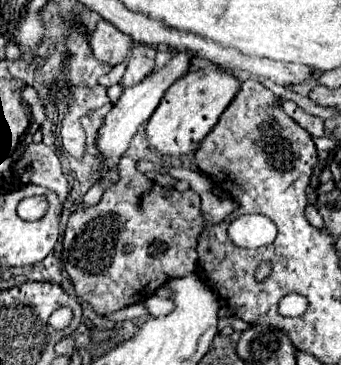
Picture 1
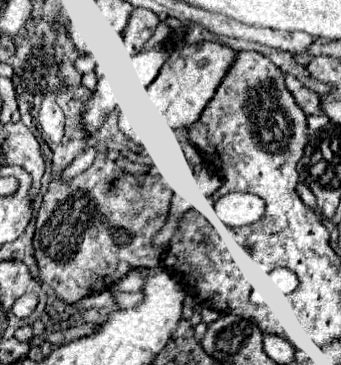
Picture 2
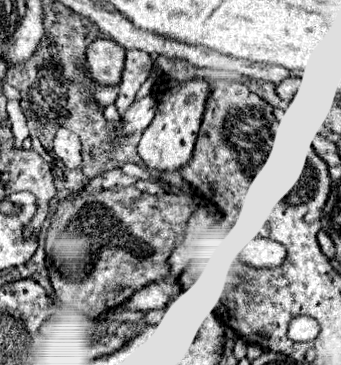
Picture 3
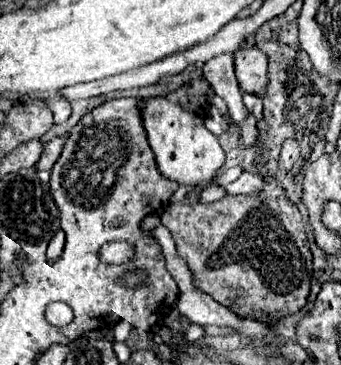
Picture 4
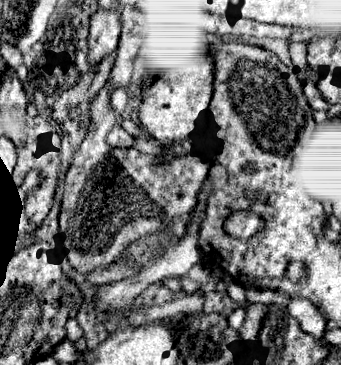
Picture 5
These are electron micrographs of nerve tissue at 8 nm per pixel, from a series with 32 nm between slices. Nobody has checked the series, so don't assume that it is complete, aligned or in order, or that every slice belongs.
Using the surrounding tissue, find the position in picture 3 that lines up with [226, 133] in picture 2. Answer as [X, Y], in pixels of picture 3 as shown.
[217, 166]

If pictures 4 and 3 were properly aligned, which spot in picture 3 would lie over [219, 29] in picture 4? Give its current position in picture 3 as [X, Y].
[135, 22]

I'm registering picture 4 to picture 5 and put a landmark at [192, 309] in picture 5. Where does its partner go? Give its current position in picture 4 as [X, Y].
[188, 358]

